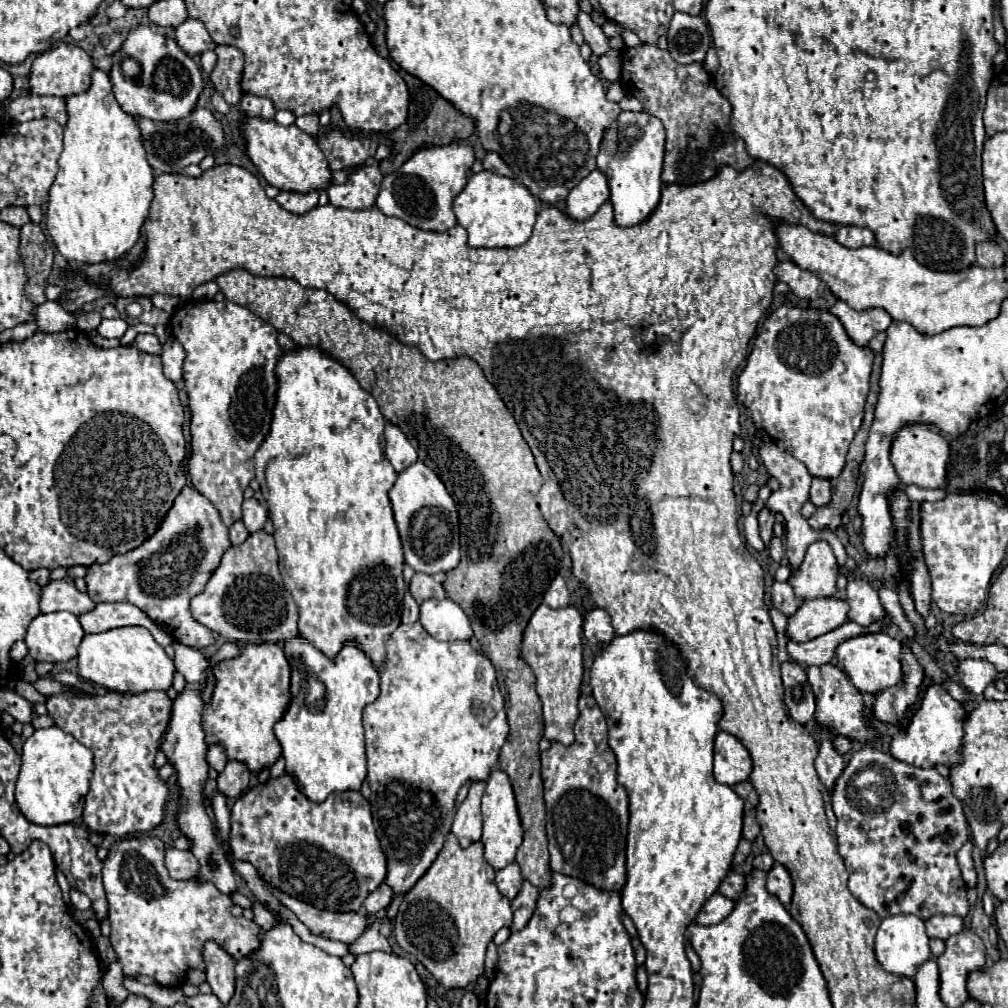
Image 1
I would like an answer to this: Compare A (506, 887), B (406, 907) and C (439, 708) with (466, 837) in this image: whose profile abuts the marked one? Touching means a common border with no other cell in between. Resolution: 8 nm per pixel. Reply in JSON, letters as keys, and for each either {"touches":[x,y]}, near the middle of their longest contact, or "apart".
{"A":"apart","B":{"touches":[460,845]},"C":{"touches":[463,800]}}

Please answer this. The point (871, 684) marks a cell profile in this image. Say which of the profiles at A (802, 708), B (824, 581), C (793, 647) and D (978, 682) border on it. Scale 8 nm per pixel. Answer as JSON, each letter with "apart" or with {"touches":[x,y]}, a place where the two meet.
{"A":"apart","B":"apart","C":{"touches":[847,638]},"D":"apart"}

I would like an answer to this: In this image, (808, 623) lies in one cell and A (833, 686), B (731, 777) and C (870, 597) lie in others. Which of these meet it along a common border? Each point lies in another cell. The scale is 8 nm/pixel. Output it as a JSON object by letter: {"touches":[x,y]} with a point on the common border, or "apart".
{"A":"apart","B":"apart","C":{"touches":[849,607]}}

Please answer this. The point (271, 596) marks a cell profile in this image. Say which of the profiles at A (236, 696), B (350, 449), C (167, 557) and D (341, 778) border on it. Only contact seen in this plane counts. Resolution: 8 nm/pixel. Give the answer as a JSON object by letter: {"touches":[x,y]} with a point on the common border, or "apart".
{"A":{"touches":[262,643]},"B":{"touches":[285,586]},"C":{"touches":[202,591]},"D":{"touches":[290,639]}}

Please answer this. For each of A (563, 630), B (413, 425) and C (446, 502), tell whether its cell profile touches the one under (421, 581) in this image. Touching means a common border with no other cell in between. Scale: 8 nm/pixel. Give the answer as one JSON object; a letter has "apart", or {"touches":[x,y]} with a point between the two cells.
{"A":"apart","B":{"touches":[444,590]},"C":{"touches":[423,573]}}

